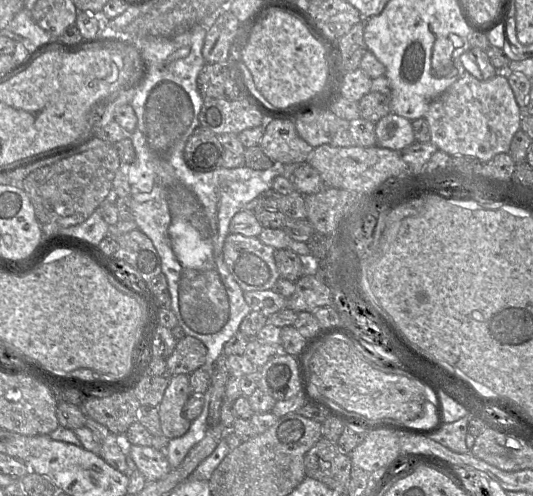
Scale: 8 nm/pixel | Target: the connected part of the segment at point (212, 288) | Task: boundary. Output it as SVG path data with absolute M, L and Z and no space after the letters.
M194 26L185 33L175 37L150 37L149 35L133 36L139 39L138 44L142 49L143 56L149 64L149 74L144 84L139 89L135 90L134 96L130 102L137 117L136 128L131 133L131 141L136 152L136 159L127 167L127 179L130 184L131 194L128 198L121 199L123 199L124 203L131 209L138 229L147 235L153 242L161 259L162 273L166 276L168 281L168 292L171 295L171 310L174 312L178 325L184 330L186 336L195 337L202 341L206 346L206 361L204 366L200 368L208 369L210 370L210 373L212 373L212 369L217 360L223 354L225 344L239 332L242 321L251 311L245 301L244 291L228 271L223 258L223 246L226 237L229 235L230 221L237 212L244 209L247 203L258 198L260 194L271 188L274 178L278 175L282 175L282 165L286 164L273 163L273 166L266 170L254 170L245 165L237 168L220 167L210 172L196 172L190 169L186 164L184 160L184 147L193 130L199 126L198 115L203 104L203 97L197 86L197 77L205 65L202 48L206 34L207 30L204 27Z

